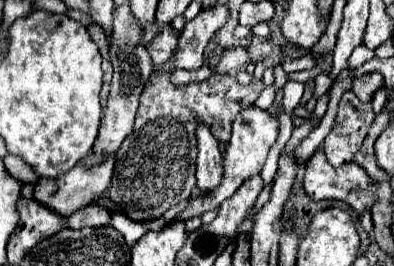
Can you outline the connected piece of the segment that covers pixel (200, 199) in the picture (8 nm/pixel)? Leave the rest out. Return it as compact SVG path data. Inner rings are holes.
M246 107L244 111L240 111L240 115L234 119L232 123L232 137L224 147L224 155L222 155L222 165L224 165L224 173L222 173L222 181L216 189L204 193L204 195L192 195L192 199L188 201L188 207L176 215L174 221L186 221L192 217L200 217L202 213L210 211L210 209L218 209L222 205L224 199L230 199L236 189L252 175L260 173L270 147L274 145L278 137L278 119L272 117L268 111L262 111L258 107Z

